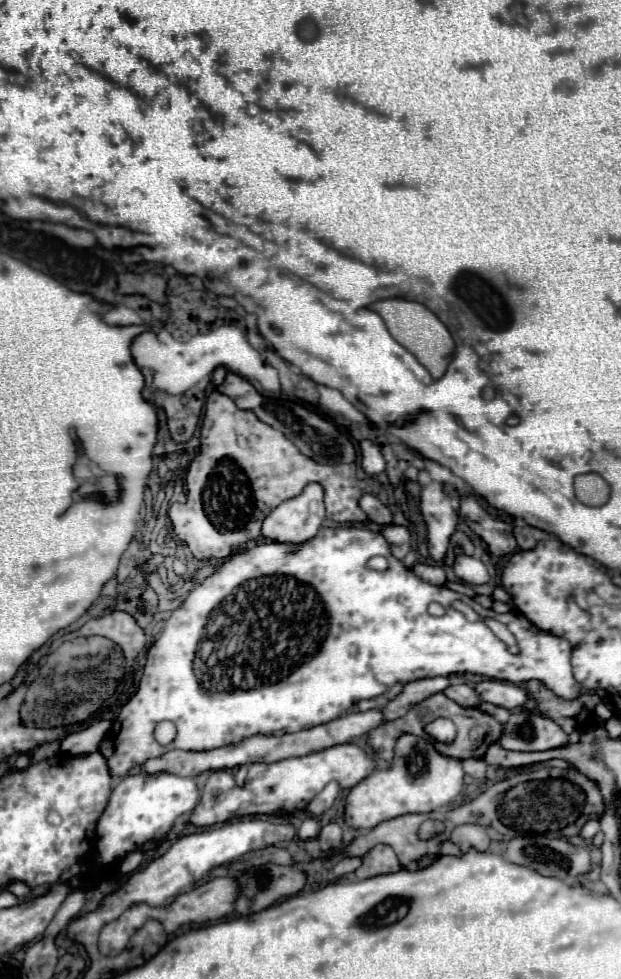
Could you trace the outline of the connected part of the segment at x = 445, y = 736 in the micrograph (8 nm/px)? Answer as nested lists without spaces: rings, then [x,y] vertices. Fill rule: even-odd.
[[[434,719],[424,731],[440,743],[452,743],[452,739],[456,739],[456,725],[450,719]]]

